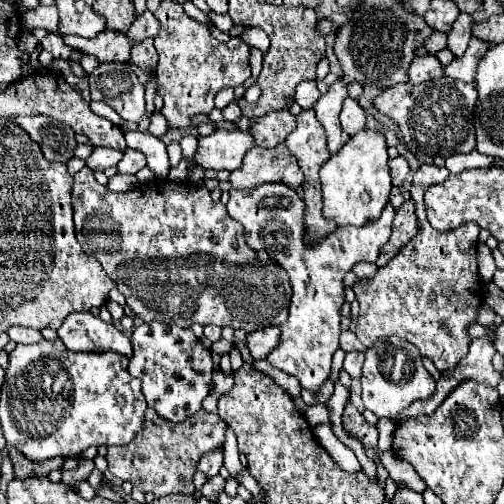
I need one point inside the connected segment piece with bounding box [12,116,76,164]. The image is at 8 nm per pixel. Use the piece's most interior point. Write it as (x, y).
(57, 141)

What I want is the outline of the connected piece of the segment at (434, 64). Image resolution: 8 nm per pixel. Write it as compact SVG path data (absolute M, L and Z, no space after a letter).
M432 54L426 56L416 56L412 60L412 66L408 68L408 82L412 84L422 84L428 82L432 78L440 78L442 72L442 64L438 62L438 58L434 58Z

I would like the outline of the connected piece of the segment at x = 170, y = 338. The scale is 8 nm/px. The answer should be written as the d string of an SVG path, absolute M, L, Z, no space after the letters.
M150 322L140 324L132 332L134 356L130 358L130 374L142 380L142 394L148 406L172 422L186 420L202 408L202 400L208 396L214 364L210 350L194 336L190 328L180 328L176 324Z

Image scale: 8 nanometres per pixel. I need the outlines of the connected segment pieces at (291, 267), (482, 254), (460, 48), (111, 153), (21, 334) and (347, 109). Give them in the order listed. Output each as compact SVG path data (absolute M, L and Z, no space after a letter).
M280 182L276 184L264 184L254 190L230 190L230 202L228 214L238 220L244 226L244 238L246 244L252 250L264 250L272 260L276 260L288 274L292 282L292 300L288 310L288 320L280 326L280 342L278 346L268 354L268 362L292 376L296 376L302 384L302 388L318 390L330 374L330 362L334 352L338 350L338 336L340 336L340 306L344 304L344 274L352 270L356 262L376 262L382 246L388 242L392 232L392 220L394 220L394 208L388 204L380 216L378 222L370 222L366 226L342 226L334 234L326 236L322 242L314 246L304 244L304 202L296 196L296 192Z
M480 244L478 246L478 268L480 268L480 276L484 282L492 282L492 276L496 272L496 266L494 266L494 258L492 258L492 252L486 244Z
M460 14L452 24L452 30L448 32L448 46L446 46L456 58L460 58L468 48L470 32L472 32L472 18L468 14Z
M94 148L94 152L88 156L86 160L86 166L92 168L94 172L96 170L106 170L108 166L116 166L122 158L122 150L116 150L116 148Z
M12 326L8 330L10 340L14 340L16 344L36 344L42 340L42 334L38 330L32 328L20 328L20 326Z
M352 98L344 100L344 108L340 112L340 120L342 120L344 132L350 134L350 136L358 134L360 130L366 130L366 112Z

